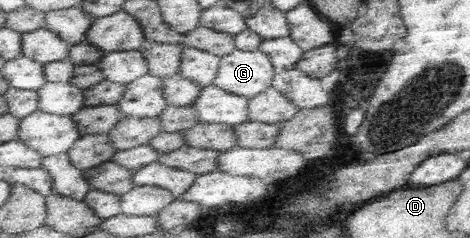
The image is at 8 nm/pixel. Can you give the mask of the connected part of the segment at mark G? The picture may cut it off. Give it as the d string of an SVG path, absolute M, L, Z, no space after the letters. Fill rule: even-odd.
M236 49L221 57L214 84L226 92L249 100L272 87L274 80L272 57L266 51Z

